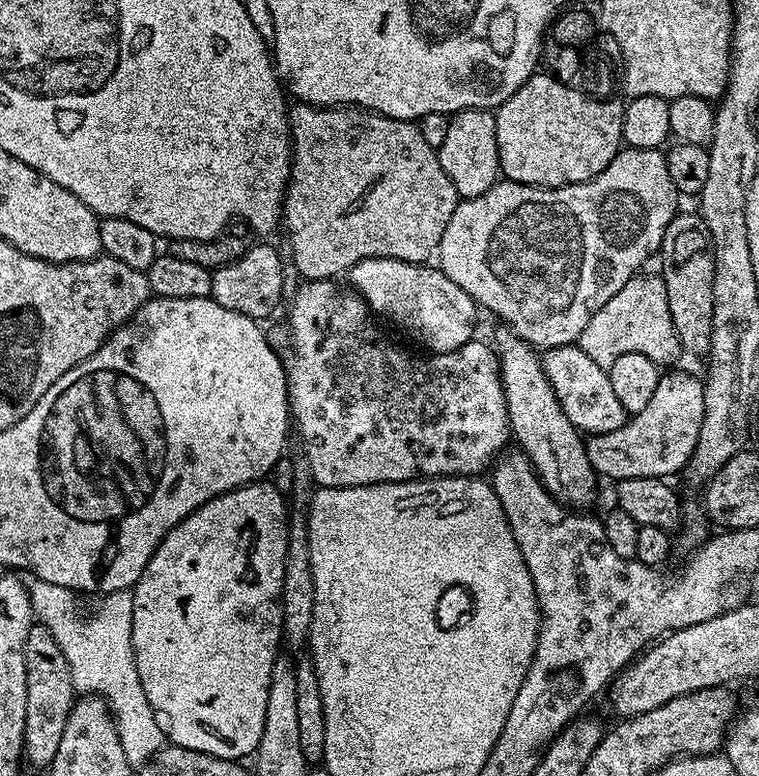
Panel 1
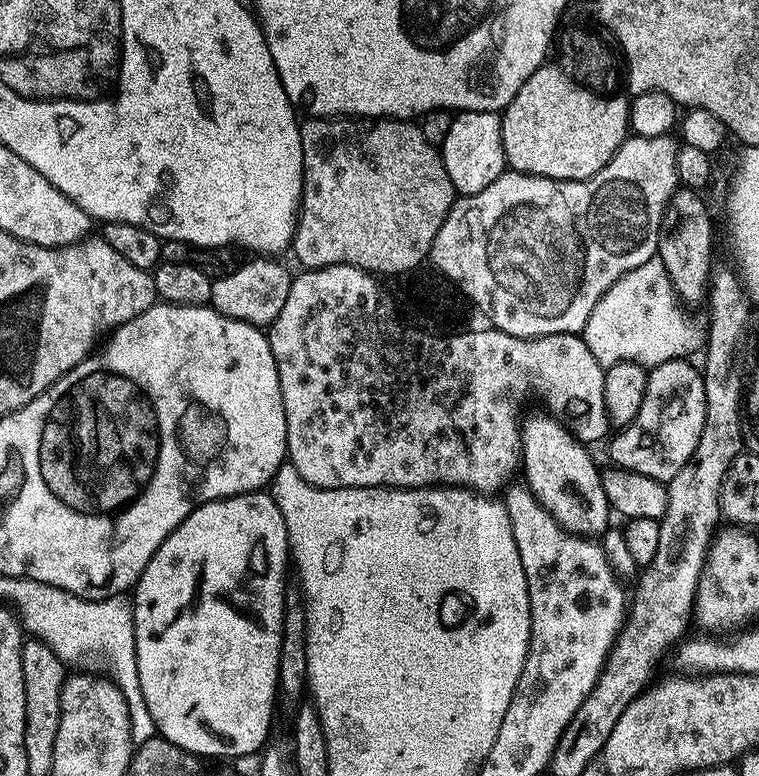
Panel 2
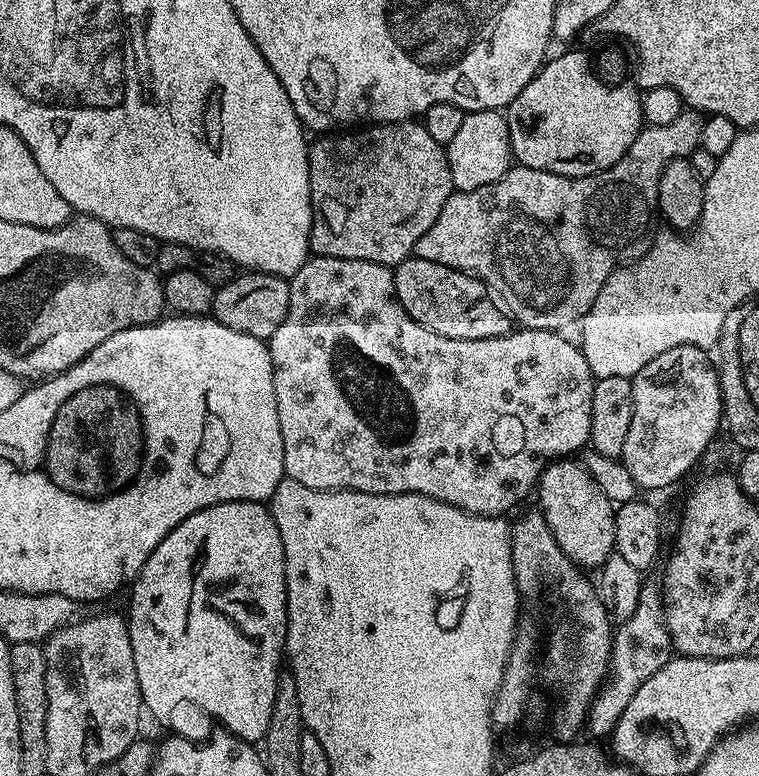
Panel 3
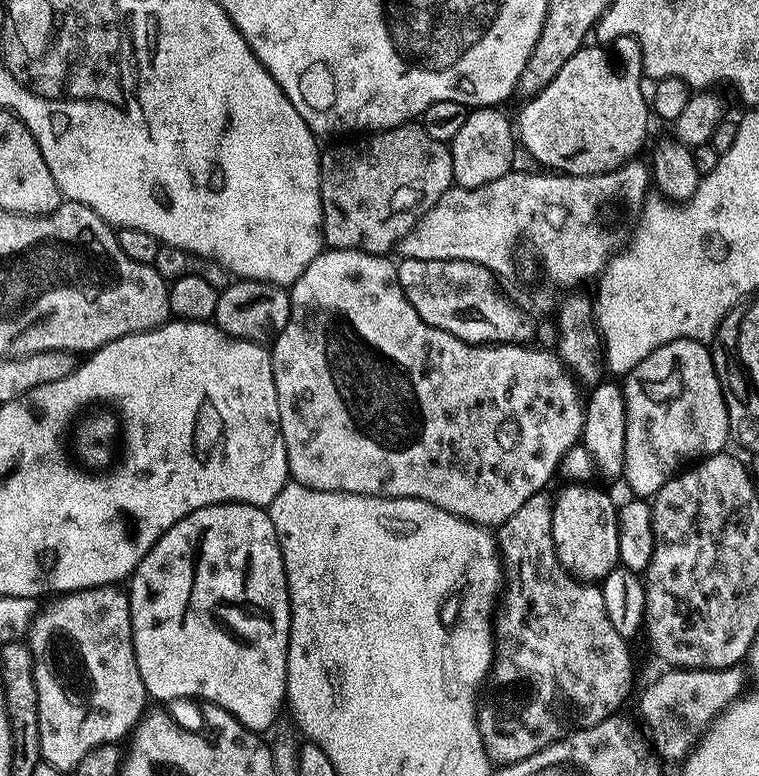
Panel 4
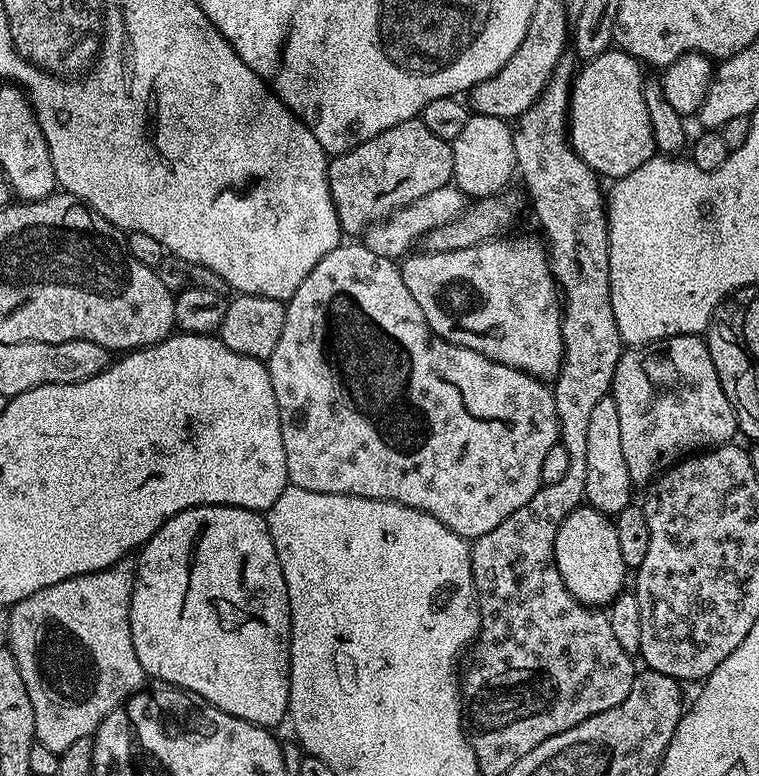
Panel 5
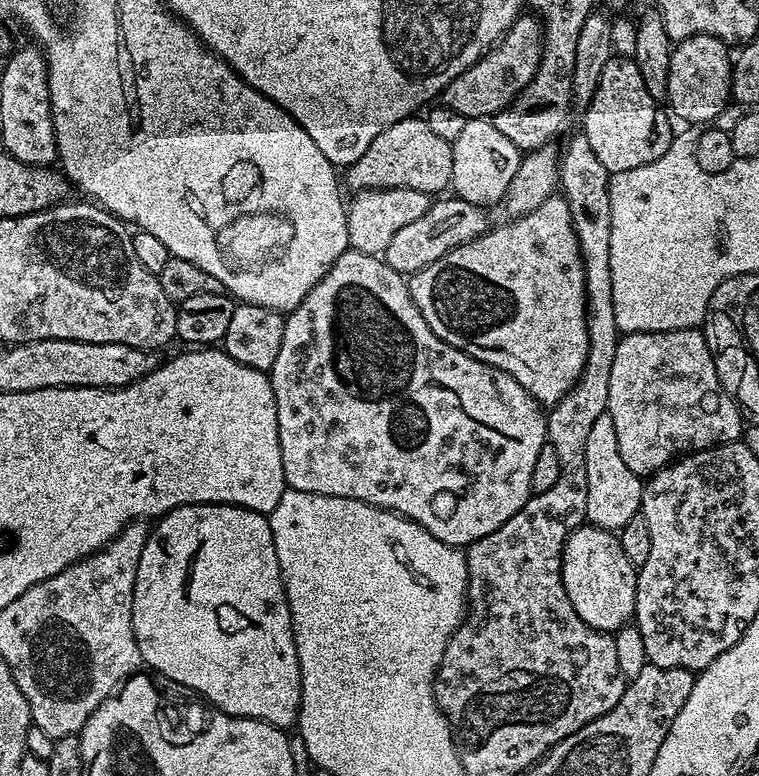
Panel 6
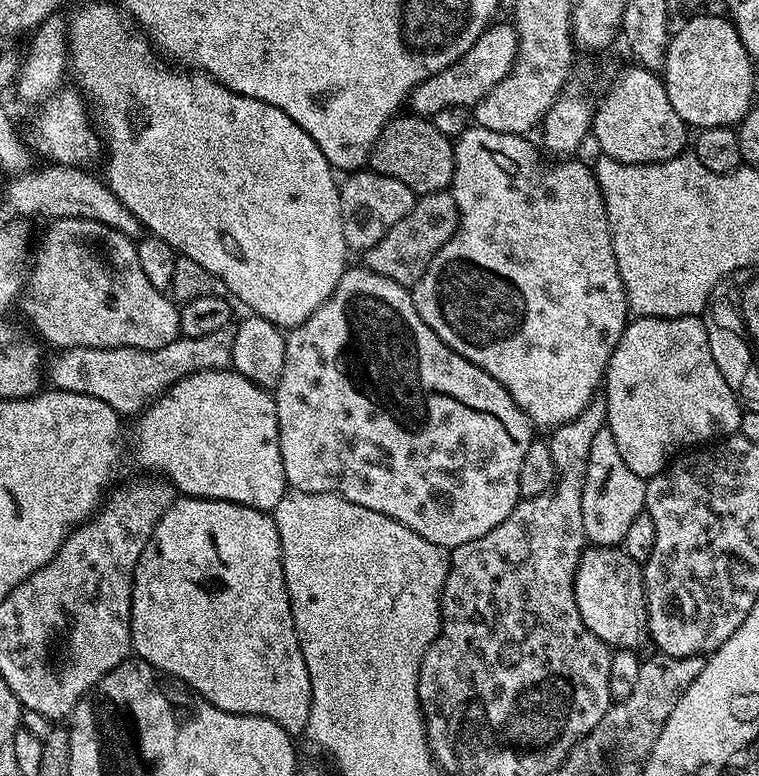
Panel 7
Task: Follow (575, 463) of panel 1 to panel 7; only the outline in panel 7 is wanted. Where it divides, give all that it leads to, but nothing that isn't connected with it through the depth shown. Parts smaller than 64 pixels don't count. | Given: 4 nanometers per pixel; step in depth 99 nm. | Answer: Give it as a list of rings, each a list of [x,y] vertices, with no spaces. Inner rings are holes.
[[[585,547],[584,552],[580,556],[580,561],[578,562],[574,594],[576,595],[576,601],[578,602],[578,610],[582,614],[582,622],[601,640],[602,643],[607,644],[609,648],[613,650],[636,650],[639,649],[639,644],[642,643],[643,640],[646,640],[646,637],[648,636],[648,611],[646,610],[646,594],[644,593],[644,569],[638,562],[634,562],[634,558],[630,558],[630,554],[624,552],[623,547]]]

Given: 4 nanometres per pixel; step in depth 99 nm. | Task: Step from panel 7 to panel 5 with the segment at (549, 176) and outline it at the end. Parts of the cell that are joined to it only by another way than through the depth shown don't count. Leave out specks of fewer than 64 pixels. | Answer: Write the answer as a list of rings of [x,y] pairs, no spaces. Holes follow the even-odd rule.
[[[469,115],[466,127],[458,138],[451,140],[454,154],[452,179],[468,198],[483,198],[505,191],[508,179],[516,172],[516,159],[512,149],[512,133],[507,119]],[[497,238],[462,250],[420,250],[403,257],[400,273],[402,282],[406,282],[406,290],[410,290],[414,302],[418,302],[434,335],[548,382],[555,378],[564,365],[560,321],[562,297],[556,287],[556,281],[552,278],[552,269],[548,266],[548,253],[542,247],[541,241],[537,240],[530,241],[528,248],[515,248],[512,244],[503,244],[503,239]]]

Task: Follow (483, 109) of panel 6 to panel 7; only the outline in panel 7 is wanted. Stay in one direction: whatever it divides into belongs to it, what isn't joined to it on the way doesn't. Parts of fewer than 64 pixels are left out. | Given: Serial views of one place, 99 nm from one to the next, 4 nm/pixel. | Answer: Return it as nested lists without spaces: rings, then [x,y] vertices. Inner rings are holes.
[[[510,22],[508,24],[495,23],[484,30],[478,42],[466,52],[462,59],[421,82],[409,96],[409,107],[415,115],[425,118],[431,118],[447,106],[475,107],[475,104],[510,72],[516,56],[515,25]]]

